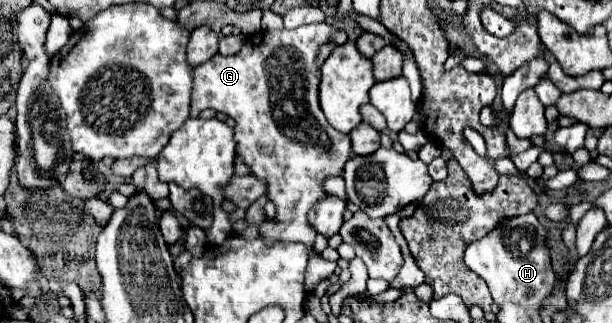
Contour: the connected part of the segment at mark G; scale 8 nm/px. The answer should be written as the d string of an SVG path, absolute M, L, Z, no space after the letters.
M321 22L321 24L307 24L299 26L295 30L269 30L259 32L245 40L243 48L235 56L221 56L215 54L207 62L199 64L193 72L193 94L191 94L191 116L195 118L201 110L213 108L217 112L223 112L235 120L235 142L237 142L237 154L243 156L247 166L251 166L251 172L267 182L267 196L277 206L277 220L281 224L263 224L261 234L267 238L267 242L273 240L293 240L293 242L305 242L307 246L313 244L317 232L307 220L307 212L313 208L313 204L325 194L321 188L321 182L327 176L335 176L343 172L343 166L347 158L351 156L351 140L347 134L337 132L329 122L325 120L321 108L319 108L319 76L315 70L315 58L317 50L325 42L345 44L347 34L343 30L335 30L333 26Z

